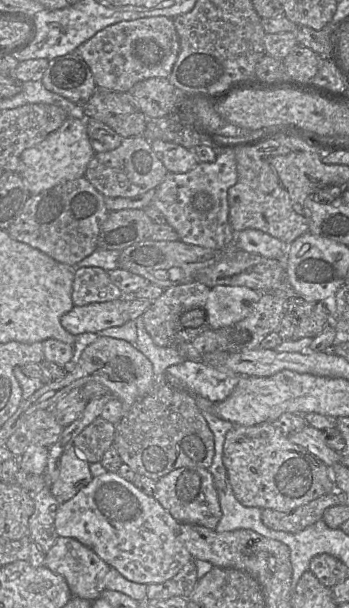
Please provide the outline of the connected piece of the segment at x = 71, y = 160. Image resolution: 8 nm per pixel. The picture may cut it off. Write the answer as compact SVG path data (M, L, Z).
M68 116L58 129L21 153L19 174L30 195L37 195L60 183L84 176L85 169L94 154L87 134L86 119Z

